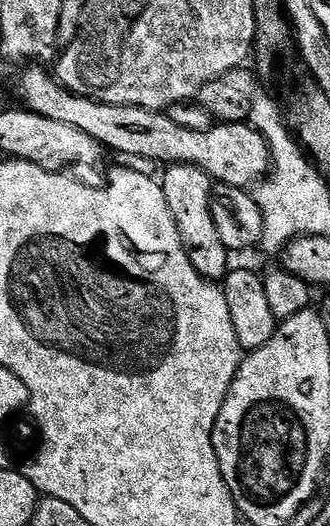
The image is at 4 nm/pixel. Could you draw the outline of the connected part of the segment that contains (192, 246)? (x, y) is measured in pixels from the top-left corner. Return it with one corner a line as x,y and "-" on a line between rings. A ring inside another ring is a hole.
174,164
164,169
165,177
159,183
167,198
167,206
171,206
171,218
175,218
175,226
179,230
179,238
185,247
191,266
203,279
214,282
224,281
225,273
230,271
231,253
223,246
223,238
219,238
219,229
215,227
215,218
211,218
211,198
215,181
199,166
190,164

